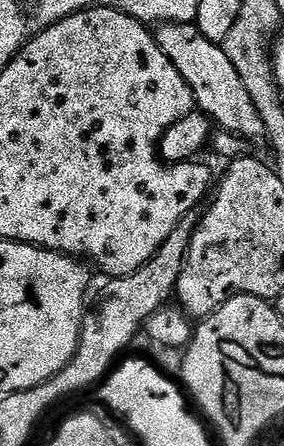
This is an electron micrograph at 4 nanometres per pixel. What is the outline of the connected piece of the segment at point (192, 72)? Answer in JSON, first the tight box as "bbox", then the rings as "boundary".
{"bbox":[153,23,264,142],"boundary":[[[194,23],[161,24],[153,35],[166,58],[188,83],[194,107],[207,115],[216,129],[241,136],[248,142],[264,135],[261,114],[257,114],[257,106],[253,106],[253,98],[249,98],[249,90],[245,90],[245,82],[241,82],[241,74],[237,74],[233,62],[229,62],[229,54],[225,54],[222,44],[209,42]]]}

